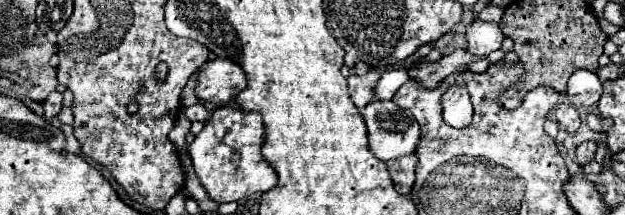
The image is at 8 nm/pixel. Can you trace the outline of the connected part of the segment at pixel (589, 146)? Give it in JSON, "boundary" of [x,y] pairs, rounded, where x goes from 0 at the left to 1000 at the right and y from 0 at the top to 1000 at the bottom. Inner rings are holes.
{"boundary":[[[936,656],[923,684],[923,749],[926,767],[936,767],[942,749],[949,749],[952,730],[952,693],[955,693],[955,665],[952,656]]]}

